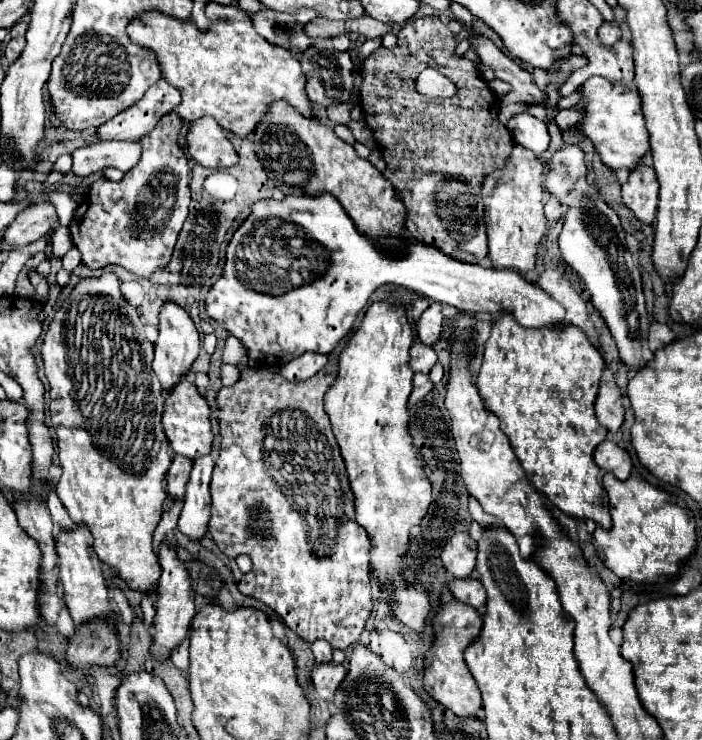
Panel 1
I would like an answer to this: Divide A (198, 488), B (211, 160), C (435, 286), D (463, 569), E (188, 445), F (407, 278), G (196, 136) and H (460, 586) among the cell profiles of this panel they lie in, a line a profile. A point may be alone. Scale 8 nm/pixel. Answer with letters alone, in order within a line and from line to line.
A
B G
C F
D
E
H

